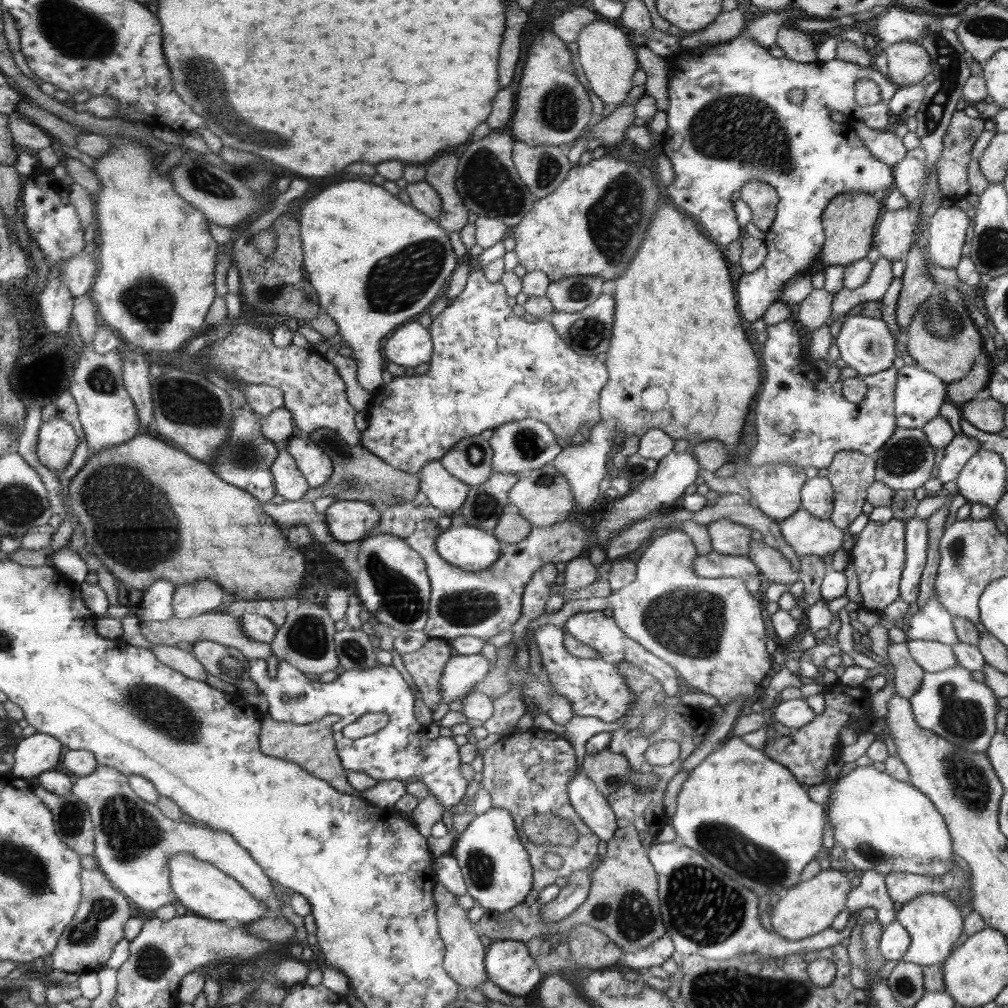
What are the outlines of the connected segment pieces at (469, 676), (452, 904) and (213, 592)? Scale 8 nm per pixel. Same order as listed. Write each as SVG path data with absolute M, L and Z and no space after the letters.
M482 653L470 656L455 654L448 660L442 678L440 678L440 693L442 693L442 702L433 712L433 720L439 723L439 720L446 714L450 708L450 701L454 701L468 693L474 684L478 684L480 679L490 668L490 662Z
M440 882L431 888L431 890L437 908L436 914L439 933L445 946L443 960L445 971L460 988L466 987L478 990L478 986L482 986L486 982L486 978L488 978L484 964L486 952L479 935L468 919L467 911L458 904L456 896L452 895Z
M212 580L194 581L194 583L175 587L172 609L178 618L194 618L210 613L222 605L224 587Z

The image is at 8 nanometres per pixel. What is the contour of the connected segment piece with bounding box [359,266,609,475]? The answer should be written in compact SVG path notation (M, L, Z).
M474 268L469 273L466 287L464 291L456 299L450 302L450 306L436 316L432 321L432 326L429 328L429 336L433 343L433 350L431 359L428 361L430 367L428 372L422 375L404 375L402 377L394 377L388 384L382 384L377 392L371 395L371 402L366 409L369 420L368 426L361 432L359 444L372 454L381 458L386 464L394 466L398 470L410 472L410 474L417 475L420 469L430 461L438 461L462 438L469 436L480 435L484 430L495 429L506 422L514 422L525 419L535 419L542 421L548 425L556 438L562 440L570 440L575 434L578 434L582 428L592 430L598 422L602 421L600 413L600 393L602 388L606 386L609 380L609 374L606 365L594 356L580 356L580 354L573 352L556 333L553 324L547 319L530 319L519 318L513 314L513 308L507 304L508 296L505 292L505 287L501 283L489 282L481 270Z

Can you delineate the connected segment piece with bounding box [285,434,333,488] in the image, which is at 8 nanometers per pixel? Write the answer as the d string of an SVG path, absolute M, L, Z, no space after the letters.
M308 435L290 438L286 451L294 457L298 470L302 472L310 488L318 488L330 480L333 462Z

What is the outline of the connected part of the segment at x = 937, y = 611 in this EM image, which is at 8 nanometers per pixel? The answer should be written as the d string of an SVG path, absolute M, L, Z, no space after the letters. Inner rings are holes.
M934 590L934 595L915 610L914 615L910 615L908 619L910 628L908 629L908 636L912 640L937 640L947 645L954 645L958 638L954 630L953 616L946 611L946 607L942 607L942 601L938 599L938 593Z

